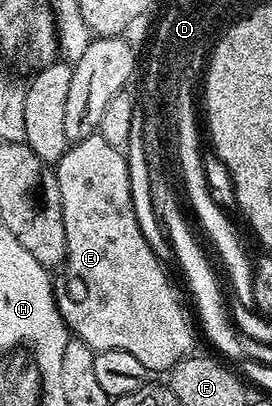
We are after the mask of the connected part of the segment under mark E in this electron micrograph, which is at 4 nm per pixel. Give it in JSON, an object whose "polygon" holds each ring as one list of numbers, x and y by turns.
{"polygon":[[98,133,72,144,69,150,65,152,65,156,56,163,55,174,61,194,61,204,63,205,63,229,67,229,67,253,63,264,65,276,62,277,61,283,59,279,55,287,57,312,63,317,65,324,69,326,70,332,87,345,91,345,94,352,106,351,107,349,123,349,134,355,139,361,143,361,143,365,151,373,157,373,157,371,168,372,180,359,194,354,193,327,189,324,189,319,185,316,185,311,181,308,181,303,177,300,172,285,169,284,169,275,165,272,168,270,157,258,157,254,151,249,151,245,147,245,147,241,139,229,139,221,135,217,135,209,131,201,131,181,129,180,129,166,125,160,125,155,118,148,107,145,107,141,103,141,103,137]]}

